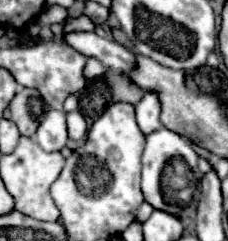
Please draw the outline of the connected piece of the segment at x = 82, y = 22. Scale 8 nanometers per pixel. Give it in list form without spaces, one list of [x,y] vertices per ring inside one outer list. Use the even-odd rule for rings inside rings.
[[[74,17],[72,21],[68,21],[62,29],[62,33],[66,31],[94,31],[94,25],[88,17]]]

